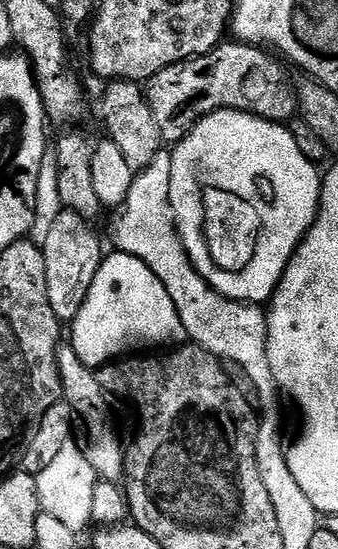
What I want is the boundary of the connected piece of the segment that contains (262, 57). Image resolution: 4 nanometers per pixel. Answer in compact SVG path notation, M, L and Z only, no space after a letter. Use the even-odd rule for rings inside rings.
M223 42L208 54L181 60L160 70L160 74L145 81L144 91L152 118L156 118L156 126L160 126L162 131L163 141L170 146L179 144L199 120L225 108L247 112L265 120L289 121L296 112L296 88L292 80L290 84L281 66L269 51L261 47Z

